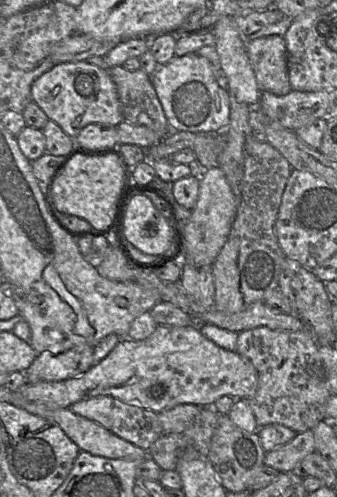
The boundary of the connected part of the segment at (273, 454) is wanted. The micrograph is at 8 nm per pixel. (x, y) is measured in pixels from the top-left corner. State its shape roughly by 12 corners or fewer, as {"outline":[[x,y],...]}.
{"outline":[[312,430],[265,453],[264,464],[295,471],[316,451]]}

